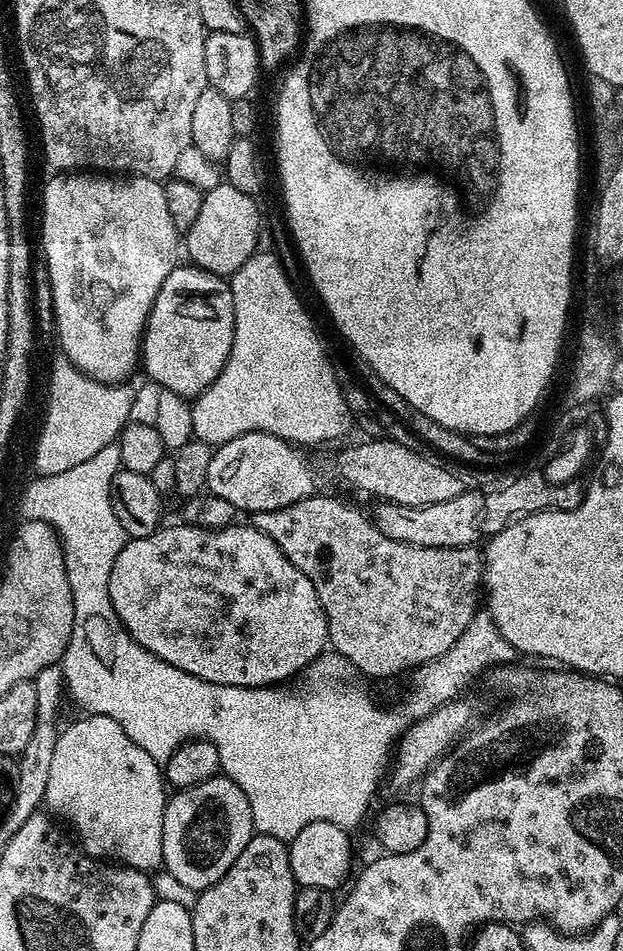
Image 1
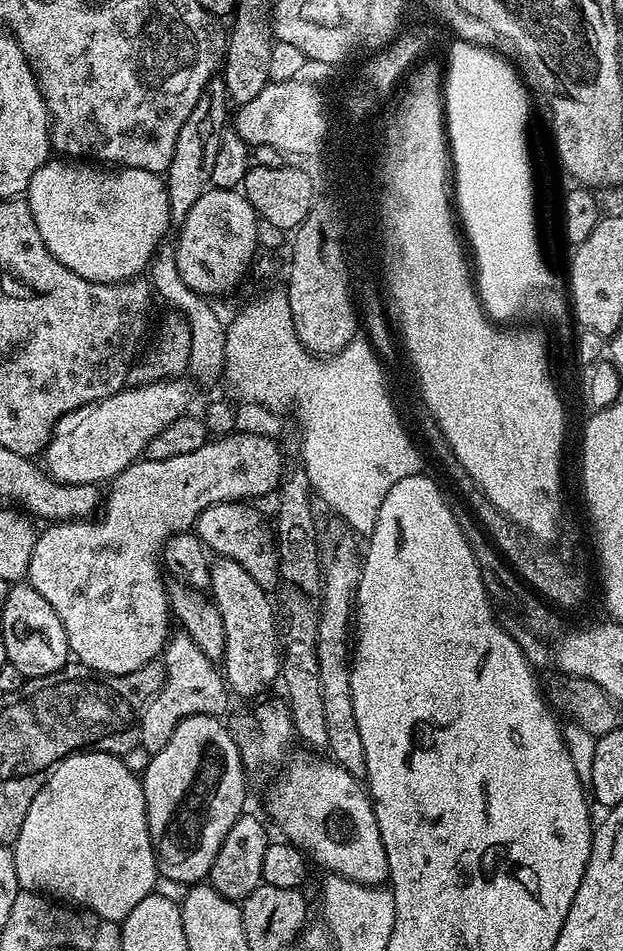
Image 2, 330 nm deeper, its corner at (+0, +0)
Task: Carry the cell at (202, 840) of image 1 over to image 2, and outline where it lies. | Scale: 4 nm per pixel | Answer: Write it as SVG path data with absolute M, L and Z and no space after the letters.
M187 716L170 734L170 742L162 750L151 753L149 766L142 773L144 801L152 848L156 852L159 875L191 886L203 881L212 869L214 858L234 822L245 811L244 763L234 742L229 725L215 716Z

